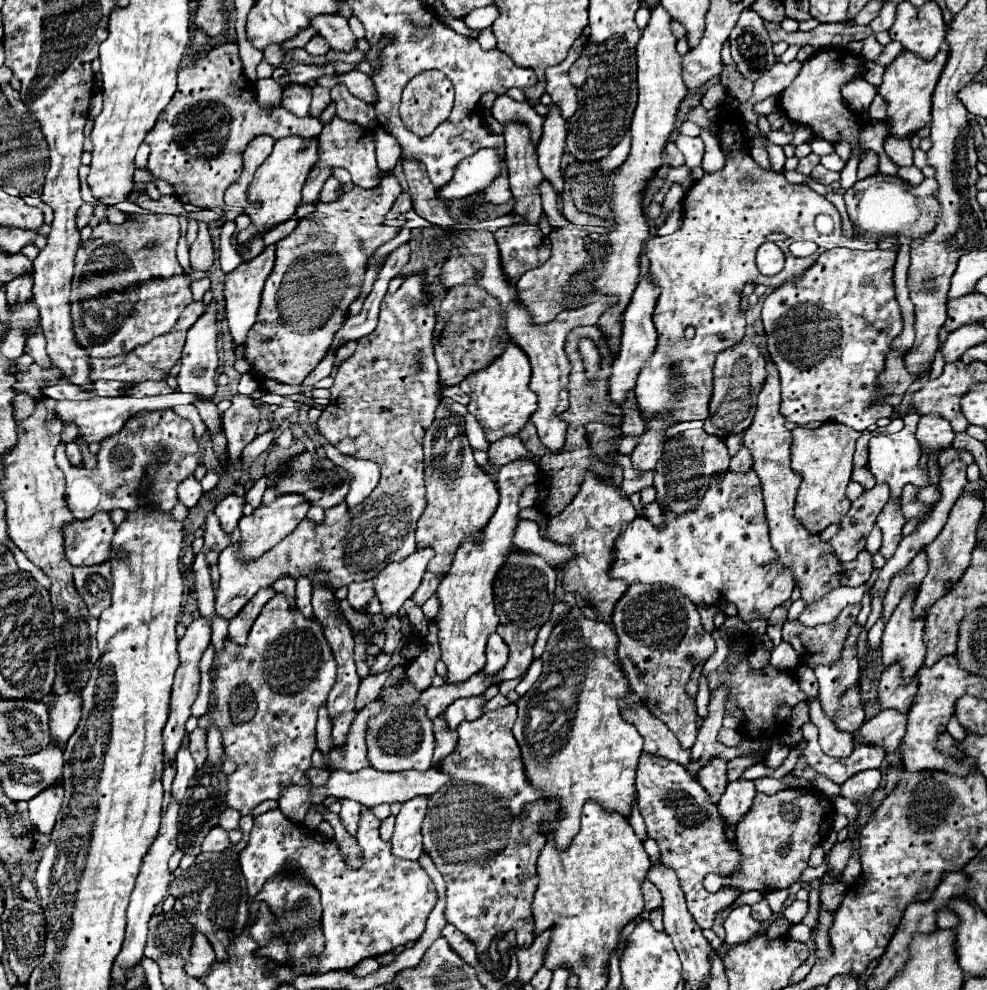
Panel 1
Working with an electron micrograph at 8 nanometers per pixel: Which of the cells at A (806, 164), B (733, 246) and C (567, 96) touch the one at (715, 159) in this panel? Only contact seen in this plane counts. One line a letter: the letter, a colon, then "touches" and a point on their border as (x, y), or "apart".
A: apart
B: touches (723, 155)
C: apart

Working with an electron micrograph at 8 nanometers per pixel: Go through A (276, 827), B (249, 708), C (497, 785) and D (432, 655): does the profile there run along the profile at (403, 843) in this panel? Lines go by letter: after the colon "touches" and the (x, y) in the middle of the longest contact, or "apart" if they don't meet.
A: touches (399, 857)
B: apart
C: touches (421, 825)
D: apart

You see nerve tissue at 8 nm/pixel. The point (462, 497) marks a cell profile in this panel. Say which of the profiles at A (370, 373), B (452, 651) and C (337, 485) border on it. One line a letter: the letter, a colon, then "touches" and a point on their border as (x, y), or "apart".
A: touches (424, 475)
B: touches (480, 531)
C: apart

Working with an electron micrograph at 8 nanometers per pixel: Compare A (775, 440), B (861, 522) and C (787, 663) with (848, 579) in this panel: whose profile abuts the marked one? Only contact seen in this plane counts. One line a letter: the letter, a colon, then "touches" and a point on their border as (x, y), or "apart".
A: touches (840, 574)
B: touches (853, 559)
C: apart

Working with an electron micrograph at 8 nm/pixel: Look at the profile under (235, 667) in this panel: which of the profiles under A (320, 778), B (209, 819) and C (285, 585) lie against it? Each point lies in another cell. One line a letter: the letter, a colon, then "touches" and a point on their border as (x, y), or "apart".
A: touches (307, 776)
B: touches (226, 792)
C: touches (286, 598)

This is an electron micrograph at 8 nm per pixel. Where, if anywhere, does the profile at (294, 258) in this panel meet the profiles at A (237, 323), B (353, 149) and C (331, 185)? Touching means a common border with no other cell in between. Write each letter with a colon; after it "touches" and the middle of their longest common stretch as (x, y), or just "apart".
A: touches (261, 294)
B: touches (368, 188)
C: touches (331, 201)

